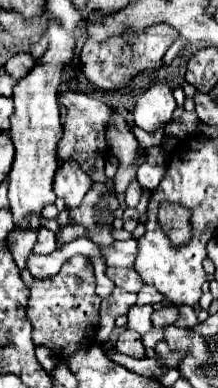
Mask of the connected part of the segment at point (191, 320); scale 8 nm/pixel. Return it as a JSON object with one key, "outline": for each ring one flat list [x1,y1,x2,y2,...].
{"outline":[[188,305,178,307,178,319,176,319,174,325,178,325,178,327,196,327,198,325,196,311,192,307,188,307]]}

